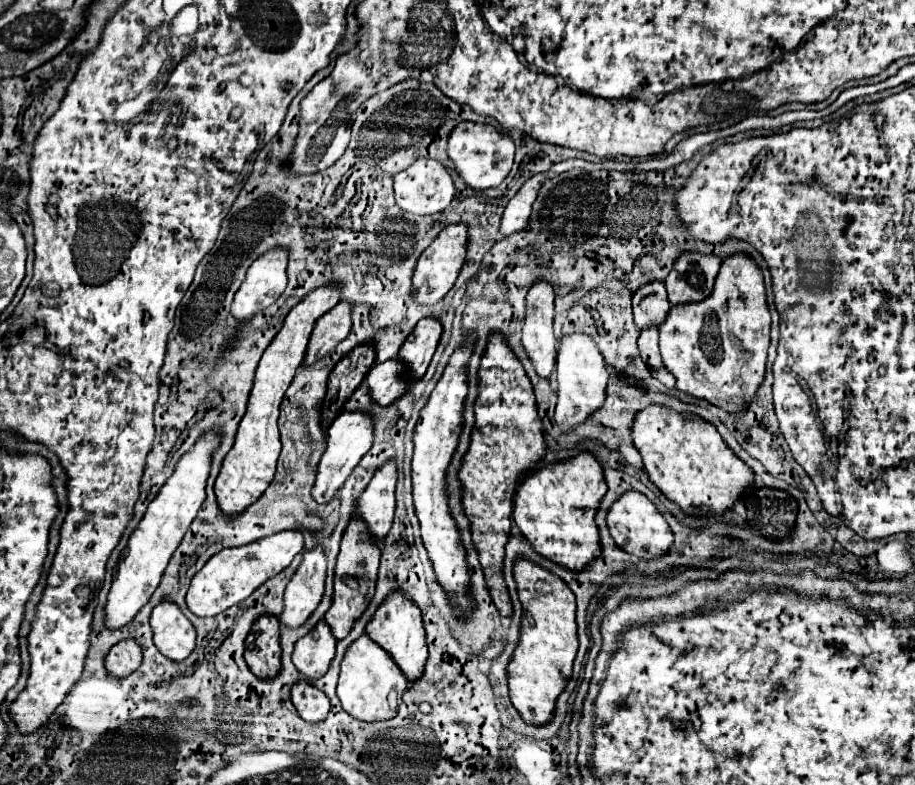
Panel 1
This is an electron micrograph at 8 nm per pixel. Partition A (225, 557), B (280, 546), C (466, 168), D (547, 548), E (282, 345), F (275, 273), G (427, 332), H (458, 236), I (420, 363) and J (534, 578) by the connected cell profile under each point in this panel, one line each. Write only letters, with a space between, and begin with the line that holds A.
A B
C
D
E
F
G I
H
J

